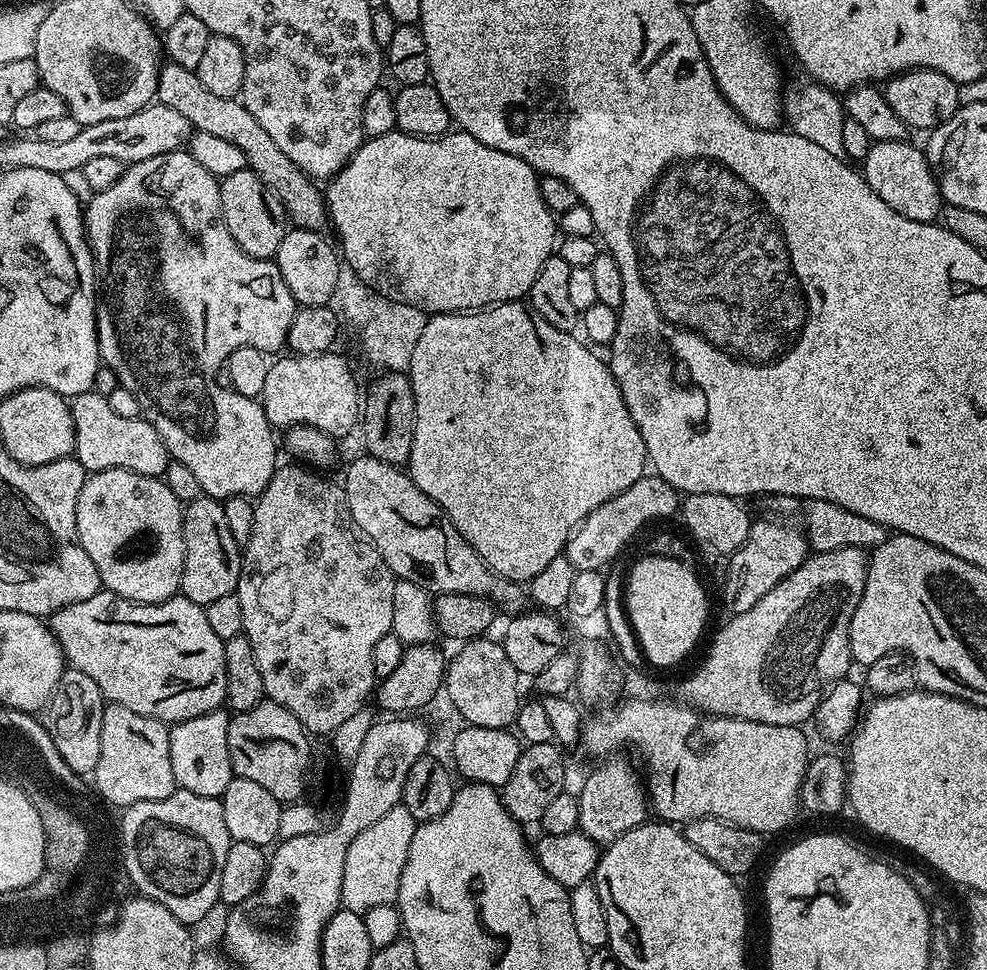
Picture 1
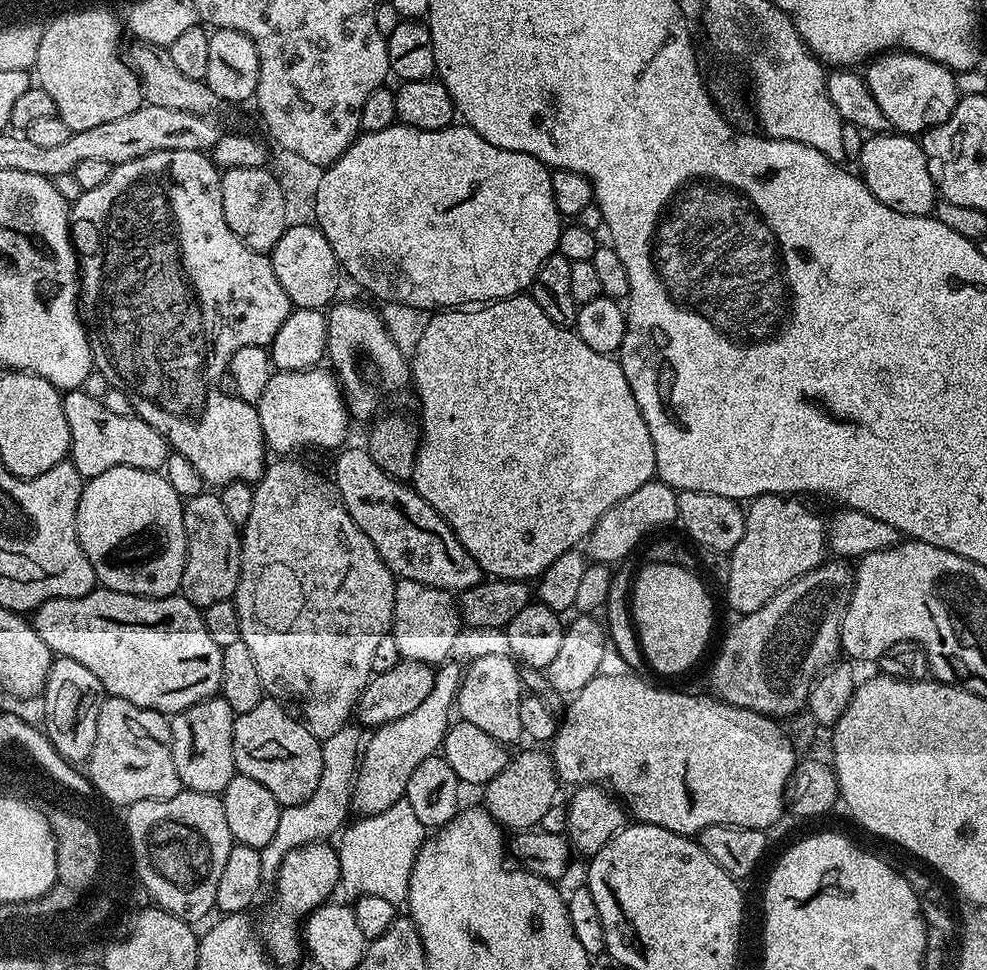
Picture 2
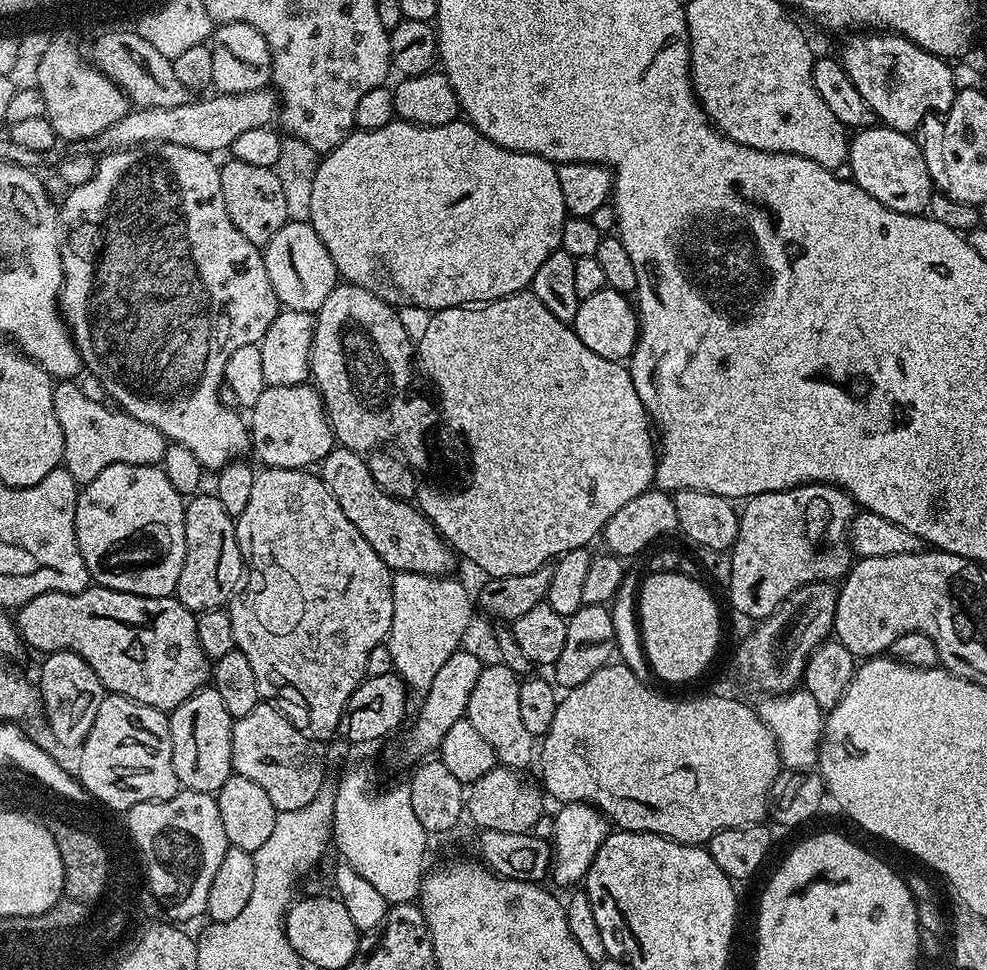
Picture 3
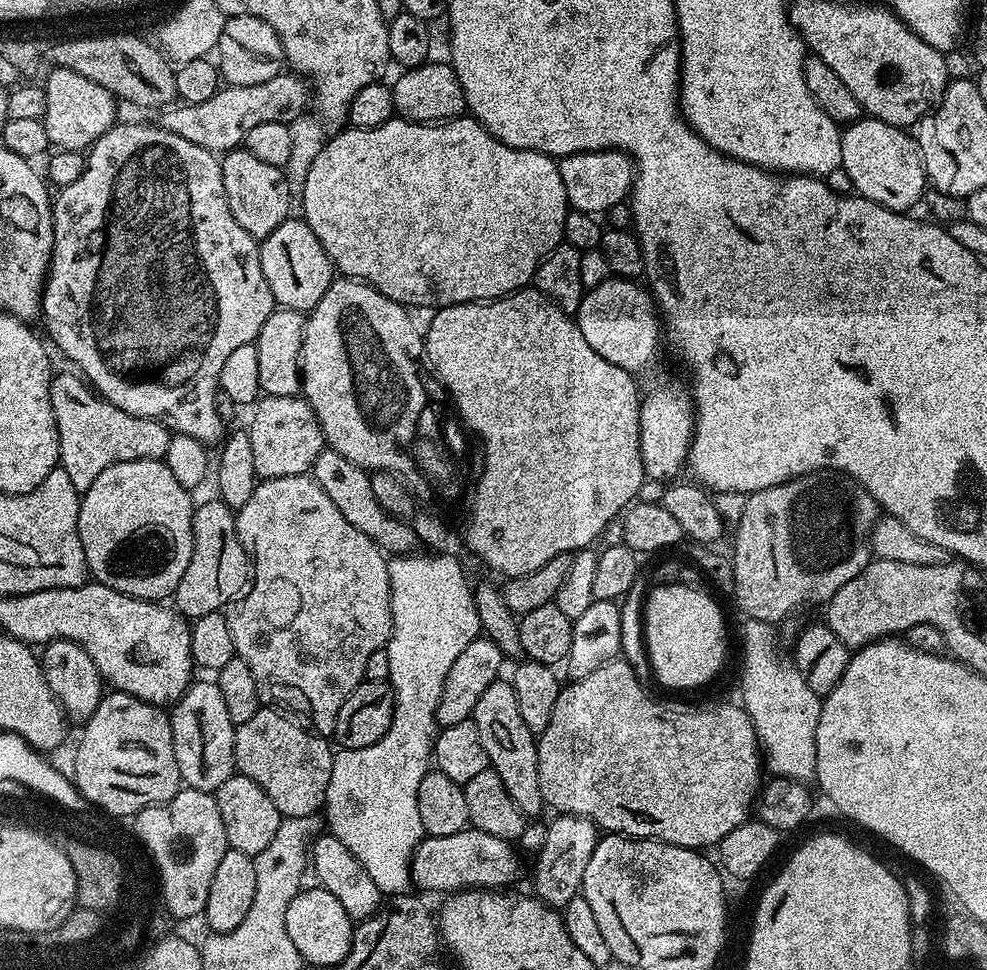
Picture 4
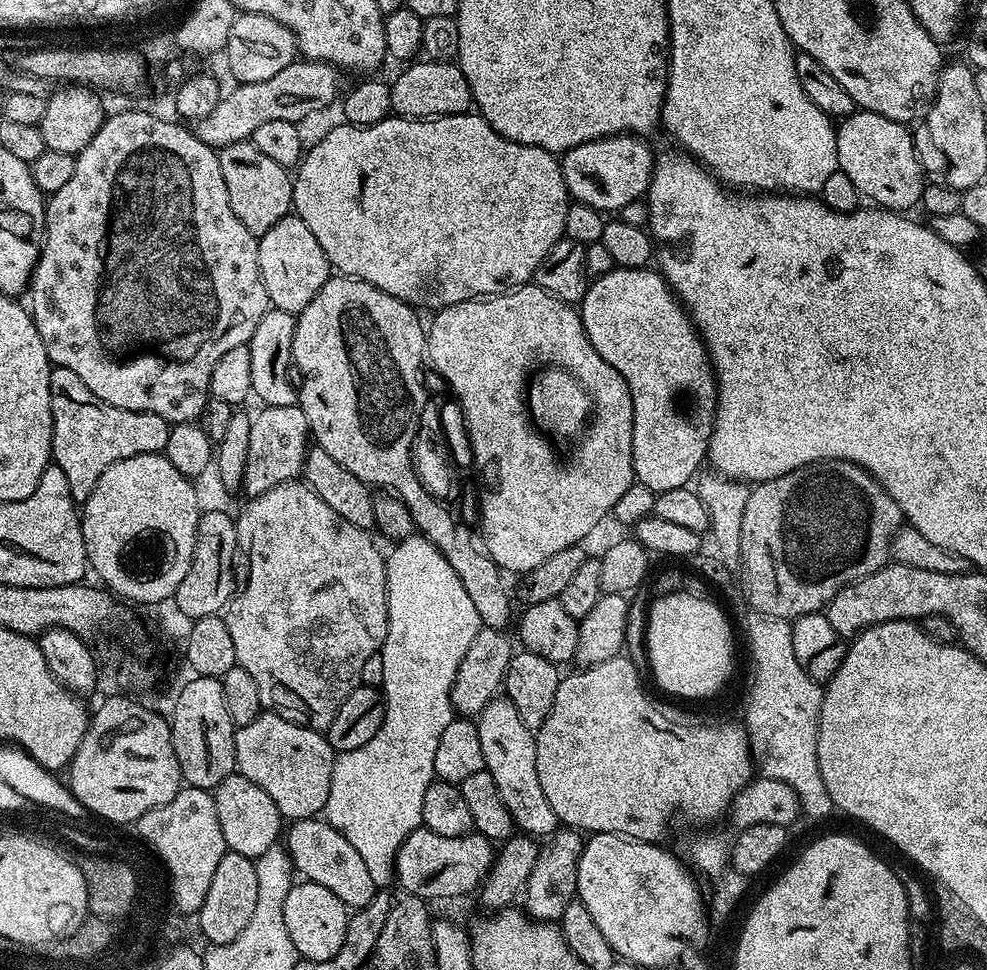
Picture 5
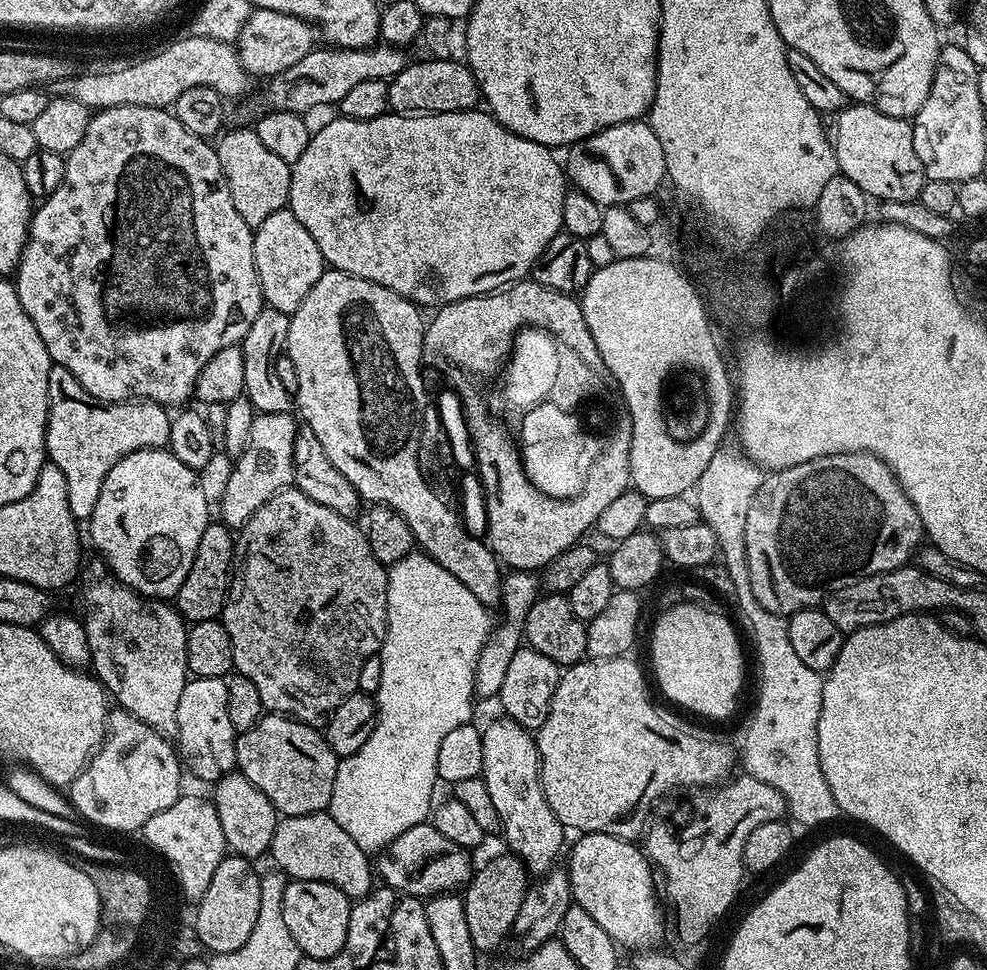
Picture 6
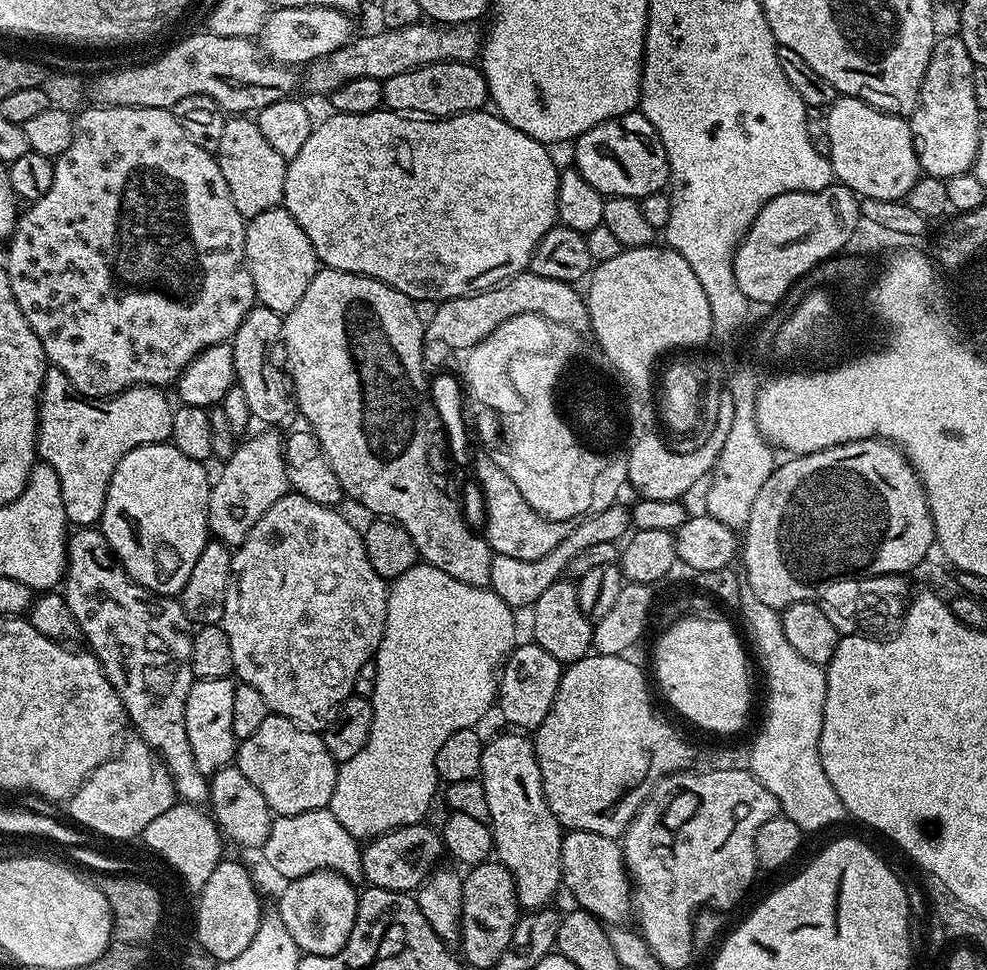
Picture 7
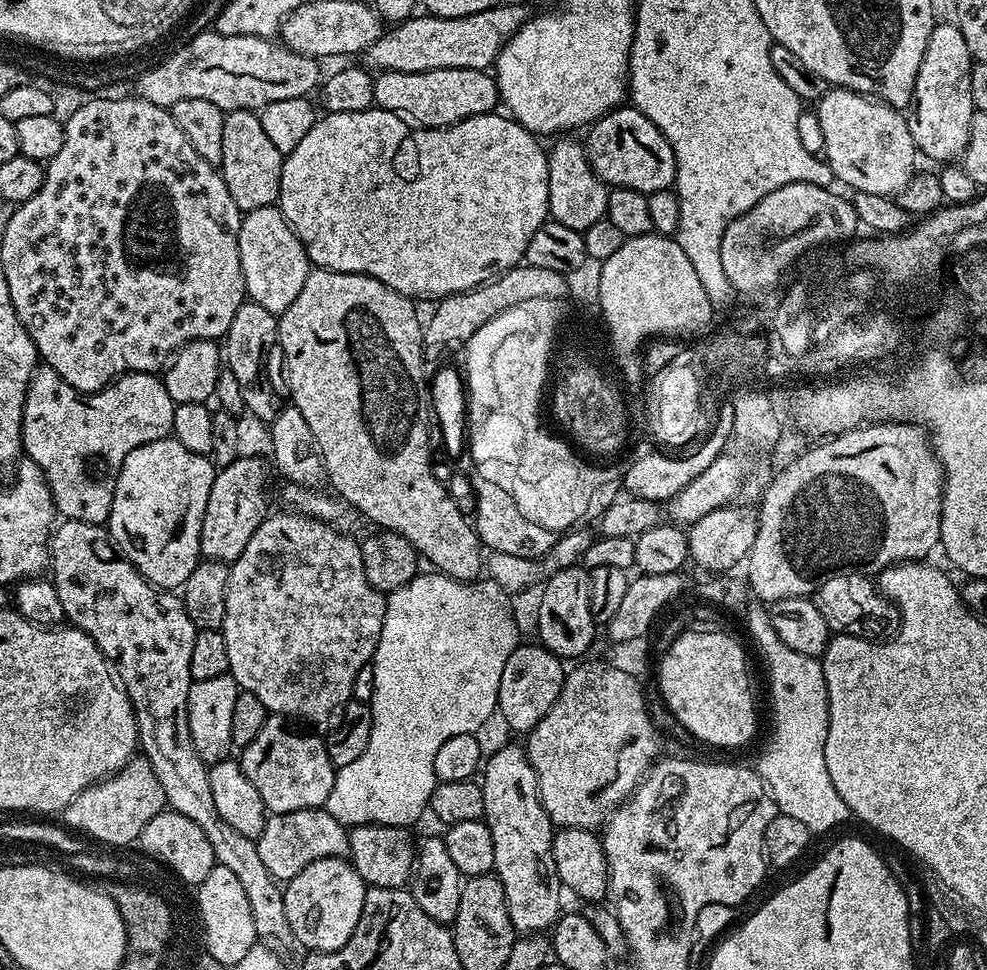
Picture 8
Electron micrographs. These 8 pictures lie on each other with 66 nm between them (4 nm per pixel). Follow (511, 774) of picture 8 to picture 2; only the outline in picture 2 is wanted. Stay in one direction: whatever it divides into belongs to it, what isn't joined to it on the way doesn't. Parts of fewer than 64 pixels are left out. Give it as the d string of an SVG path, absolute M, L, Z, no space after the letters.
M488 652L485 656L478 657L469 668L463 669L454 708L457 713L460 711L459 719L480 727L498 743L512 746L516 739L524 736L518 706L526 689L520 679L517 661L513 660L511 655L501 652Z

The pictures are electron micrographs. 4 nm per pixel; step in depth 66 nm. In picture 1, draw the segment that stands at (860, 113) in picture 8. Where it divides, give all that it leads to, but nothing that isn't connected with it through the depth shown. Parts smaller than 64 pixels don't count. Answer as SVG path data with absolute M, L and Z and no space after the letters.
M908 140L873 143L872 149L864 156L862 175L864 181L890 206L890 210L898 210L906 218L914 218L914 222L933 223L939 217L942 207L940 188L936 185L936 176L928 164L928 157L920 152Z

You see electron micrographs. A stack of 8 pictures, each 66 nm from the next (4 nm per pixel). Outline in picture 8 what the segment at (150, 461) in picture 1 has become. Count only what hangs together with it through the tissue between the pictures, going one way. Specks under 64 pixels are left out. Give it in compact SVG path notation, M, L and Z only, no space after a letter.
M40 366L32 373L32 380L28 384L28 393L26 394L26 402L24 403L24 421L22 422L22 448L26 453L27 459L38 462L42 474L46 474L46 482L50 486L50 494L52 495L52 504L64 520L77 520L78 522L107 525L110 506L114 502L114 486L118 482L118 474L122 470L122 462L126 462L126 454L130 454L130 450L138 450L138 446L142 446L143 444L165 439L172 431L175 409L176 404L170 398L163 379L159 375L150 372L126 372L123 376L116 377L101 392L89 392L85 394L79 392L74 386L67 384L53 368Z

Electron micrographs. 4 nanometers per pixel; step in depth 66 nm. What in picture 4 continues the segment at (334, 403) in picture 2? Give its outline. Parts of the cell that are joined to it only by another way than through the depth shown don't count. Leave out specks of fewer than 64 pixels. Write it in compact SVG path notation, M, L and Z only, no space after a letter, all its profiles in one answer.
M303 395L264 396L257 399L254 411L256 413L252 416L252 425L247 425L246 431L250 447L254 450L254 470L257 477L269 480L305 475L326 447L320 423L308 401Z

